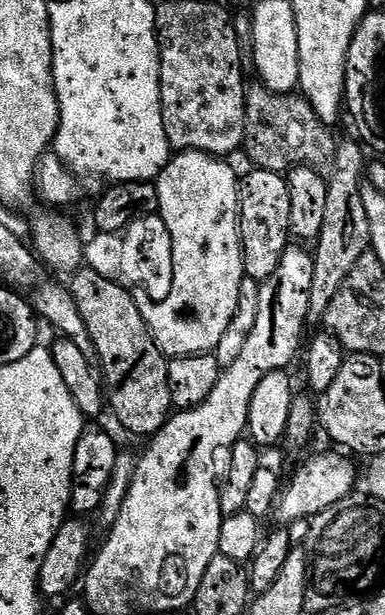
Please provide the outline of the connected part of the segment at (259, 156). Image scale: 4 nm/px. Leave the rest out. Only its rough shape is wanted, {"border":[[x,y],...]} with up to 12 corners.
{"border":[[246,90],[255,169],[325,169],[336,151],[301,94]]}

